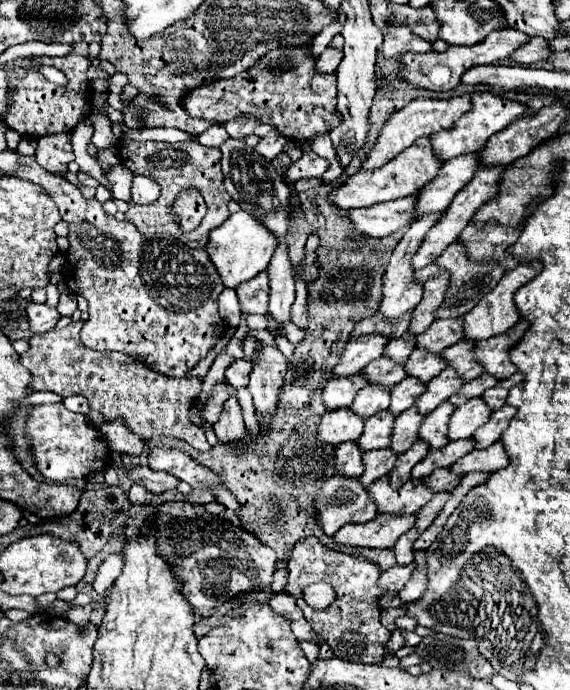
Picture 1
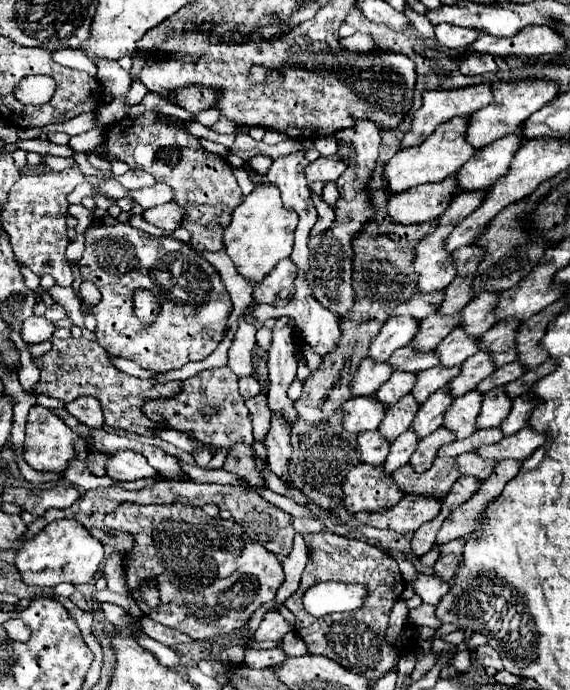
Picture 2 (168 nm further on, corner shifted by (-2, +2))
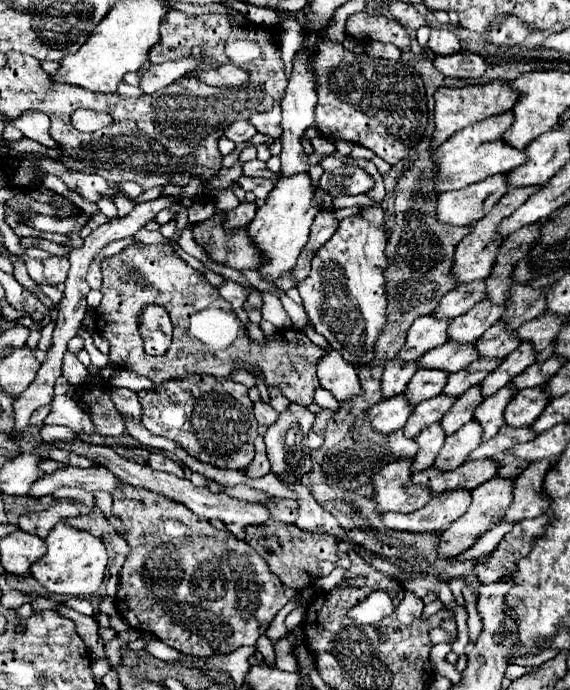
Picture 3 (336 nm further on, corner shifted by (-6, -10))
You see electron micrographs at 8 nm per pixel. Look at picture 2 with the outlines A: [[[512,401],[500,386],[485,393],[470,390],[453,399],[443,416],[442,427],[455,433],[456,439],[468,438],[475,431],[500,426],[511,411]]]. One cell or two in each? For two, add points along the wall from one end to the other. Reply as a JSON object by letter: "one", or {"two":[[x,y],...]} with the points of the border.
{"A":{"two":[[482,393],[481,403],[475,419],[478,429]]}}

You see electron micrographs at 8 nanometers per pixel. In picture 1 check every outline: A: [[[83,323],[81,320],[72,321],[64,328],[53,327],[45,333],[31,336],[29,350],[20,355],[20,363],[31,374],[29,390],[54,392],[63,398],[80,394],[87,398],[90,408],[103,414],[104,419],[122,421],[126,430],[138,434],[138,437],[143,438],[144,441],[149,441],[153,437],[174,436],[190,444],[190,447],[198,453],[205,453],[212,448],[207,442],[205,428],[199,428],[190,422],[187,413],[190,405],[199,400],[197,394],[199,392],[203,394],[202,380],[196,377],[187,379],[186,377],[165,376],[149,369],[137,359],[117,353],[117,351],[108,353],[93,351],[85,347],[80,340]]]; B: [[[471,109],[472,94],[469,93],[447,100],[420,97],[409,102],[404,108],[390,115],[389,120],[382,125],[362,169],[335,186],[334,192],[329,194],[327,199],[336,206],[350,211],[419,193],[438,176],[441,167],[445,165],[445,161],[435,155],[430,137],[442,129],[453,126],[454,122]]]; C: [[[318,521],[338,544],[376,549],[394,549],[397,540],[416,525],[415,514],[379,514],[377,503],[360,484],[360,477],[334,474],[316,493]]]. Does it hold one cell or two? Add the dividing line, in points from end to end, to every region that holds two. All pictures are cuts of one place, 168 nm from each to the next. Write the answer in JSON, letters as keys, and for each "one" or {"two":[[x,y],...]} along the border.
{"A":"one","B":{"two":[[429,137],[425,135],[418,137],[407,148],[400,151],[383,165],[362,169]]},"C":{"two":[[379,514],[367,521],[345,523],[333,536]]}}

